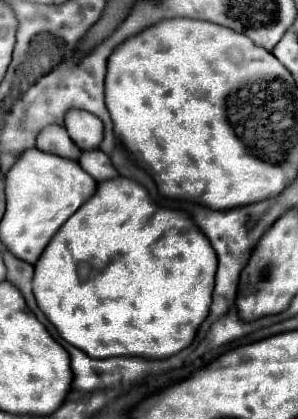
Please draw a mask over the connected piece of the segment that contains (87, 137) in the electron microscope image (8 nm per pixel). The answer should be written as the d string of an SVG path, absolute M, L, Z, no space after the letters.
M76 108L68 110L64 116L64 128L80 150L98 148L102 140L100 120L86 110L76 110Z

